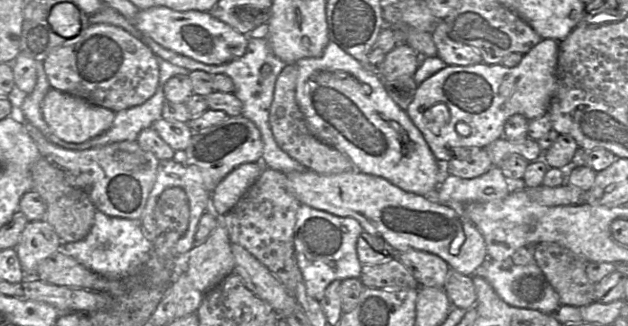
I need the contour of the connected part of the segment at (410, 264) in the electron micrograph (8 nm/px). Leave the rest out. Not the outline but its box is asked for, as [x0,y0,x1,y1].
[398,249,450,288]

